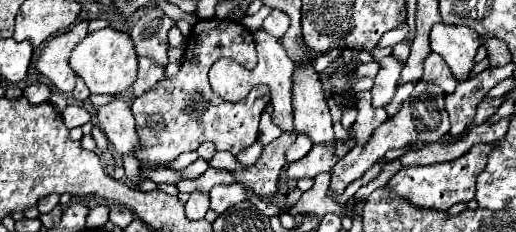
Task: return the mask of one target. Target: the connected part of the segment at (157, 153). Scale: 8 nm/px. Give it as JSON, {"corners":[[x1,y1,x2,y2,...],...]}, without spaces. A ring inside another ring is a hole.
{"corners":[[231,19,199,20,189,34,183,64,177,76,157,82,153,90,139,96,131,106,139,136,139,148,135,150,137,160,149,164,173,162,179,154,197,150,207,140,213,142,217,150,227,150,237,156,257,140,259,118,269,104,269,88,255,86,245,100,237,104,225,102,211,90,207,78,207,70,219,58,233,58,249,70,257,66,253,34,247,32,241,24,231,22]]}

